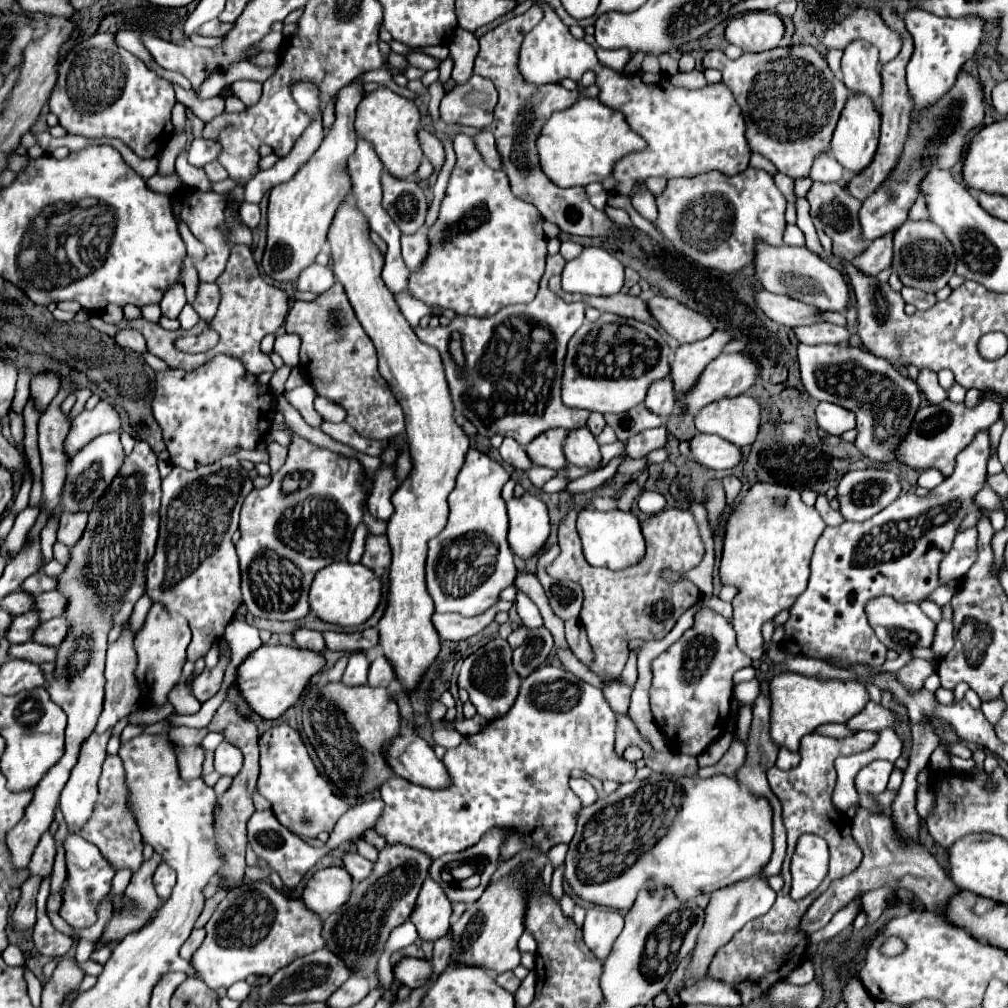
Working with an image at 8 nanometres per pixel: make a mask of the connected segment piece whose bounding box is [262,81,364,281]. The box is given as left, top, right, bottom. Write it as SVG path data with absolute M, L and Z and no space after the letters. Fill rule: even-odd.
M352 81L346 85L346 89L340 89L334 103L336 121L326 133L318 151L296 171L290 181L280 183L270 191L268 243L262 259L262 269L274 281L296 281L298 273L314 263L314 257L320 253L326 241L326 233L332 225L336 209L350 193L348 157L356 151L354 113L362 99L364 85L360 81Z

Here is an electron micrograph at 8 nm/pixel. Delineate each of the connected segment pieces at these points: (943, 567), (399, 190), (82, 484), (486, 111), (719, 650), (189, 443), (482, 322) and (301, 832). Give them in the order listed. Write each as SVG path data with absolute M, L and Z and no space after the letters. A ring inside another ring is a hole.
M974 527L956 535L952 549L946 553L946 557L940 563L938 579L942 585L946 585L954 579L962 579L968 573L968 569L972 567L974 557L976 557L976 537L978 537L978 533Z
M382 173L382 207L404 235L416 233L426 219L426 197L414 179L396 179Z
M104 433L92 439L74 457L70 457L66 483L60 495L60 509L70 511L70 513L80 513L80 511L90 513L100 501L100 495L106 493L106 489L118 475L122 463L124 463L124 451L120 445L120 433Z
M474 74L462 89L454 87L454 91L444 95L440 117L444 123L488 127L497 102L498 92L492 81Z
M708 607L698 609L694 625L652 661L650 709L656 725L666 733L672 751L698 757L720 737L730 715L732 675L750 663L752 659L736 647L730 621Z
M214 357L208 365L202 365L198 371L190 373L182 369L168 369L156 373L156 397L152 401L152 411L154 419L164 431L164 441L172 465L184 469L194 469L200 463L210 463L218 459L222 453L234 453L238 449L254 449L262 437L262 421L264 421L264 435L272 425L272 405L268 387L256 385L256 377L242 371L242 363L232 357Z
M560 255L546 259L546 273L532 303L504 307L492 317L456 315L446 327L420 329L418 326L415 329L422 343L438 349L454 409L476 425L478 435L514 437L526 447L546 429L562 427L572 431L586 427L590 411L566 409L560 399L560 387L556 387L562 377L566 345L584 323L584 303L564 303L548 289L548 279L560 275L564 263L566 261ZM454 331L462 333L462 371L458 371L458 365L448 351L450 335Z
M282 723L262 733L260 737L260 777L256 791L272 803L276 819L302 839L314 839L322 831L332 831L336 821L350 805L334 793L334 787L318 773L308 749L296 729Z

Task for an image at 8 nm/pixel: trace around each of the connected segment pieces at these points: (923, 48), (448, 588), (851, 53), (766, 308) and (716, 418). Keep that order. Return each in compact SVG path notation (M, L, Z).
M916 9L914 13L908 13L908 17L904 17L904 23L914 39L914 53L906 67L908 93L914 103L910 119L912 123L920 123L924 113L928 113L954 87L954 81L958 79L962 65L968 59L972 59L974 53L978 51L982 41L984 21L982 17L974 17L974 15L962 19L946 19Z
M468 449L456 487L448 497L448 523L428 541L426 587L434 599L436 613L462 613L474 617L494 605L500 591L514 583L516 567L508 545L508 515L506 503L500 497L508 479L502 465L478 449Z
M852 41L842 57L844 85L854 95L866 95L880 111L882 77L878 71L878 49L866 45L866 41Z
M760 291L754 295L754 303L768 319L772 319L774 323L784 325L784 327L812 325L814 321L820 321L818 309L814 309L812 305L806 305L802 301L796 301L792 297L786 297L786 295Z
M750 395L714 401L694 417L694 425L700 433L718 435L738 447L750 445L756 439L758 423L760 409Z

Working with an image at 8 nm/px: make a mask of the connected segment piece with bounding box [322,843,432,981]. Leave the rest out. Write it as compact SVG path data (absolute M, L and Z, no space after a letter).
M388 843L380 851L378 861L374 863L372 875L362 883L354 883L352 893L348 901L340 907L340 911L324 919L322 937L326 939L326 949L330 949L342 961L346 961L346 965L352 969L354 975L368 977L374 981L378 979L376 969L384 943L390 931L410 917L420 887L428 877L430 863L432 859L418 849L412 849L408 845Z

